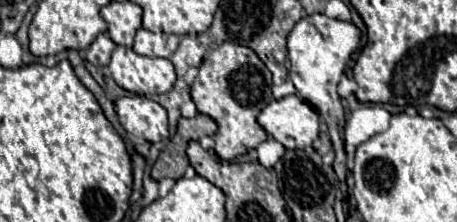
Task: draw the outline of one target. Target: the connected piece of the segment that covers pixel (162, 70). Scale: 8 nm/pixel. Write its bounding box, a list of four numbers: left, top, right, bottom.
[107,47,177,97]

